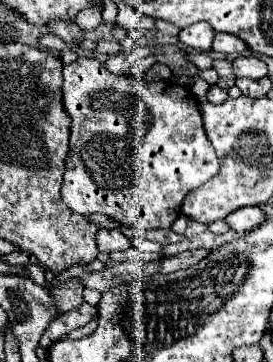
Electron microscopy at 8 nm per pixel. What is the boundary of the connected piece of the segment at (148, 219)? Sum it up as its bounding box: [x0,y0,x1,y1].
[62,57,220,229]

